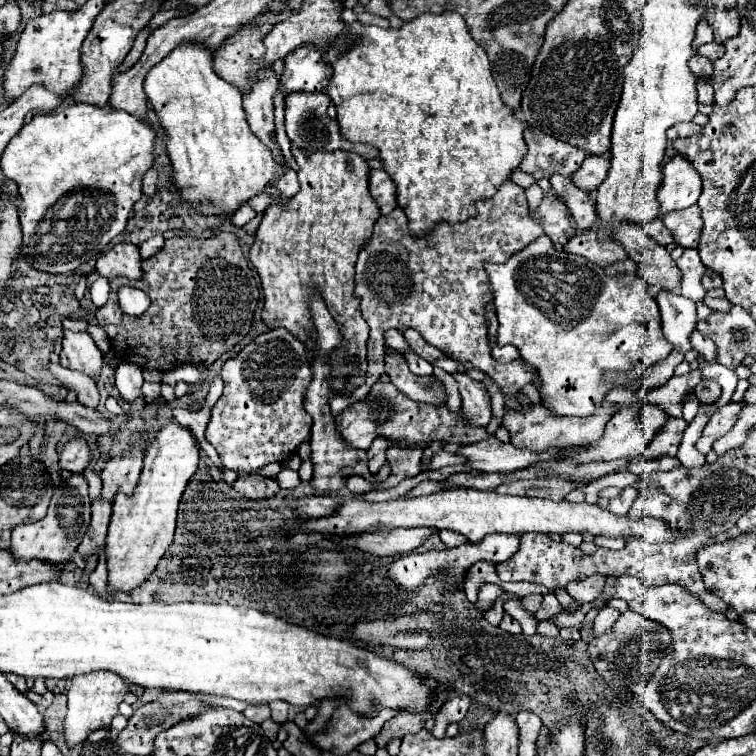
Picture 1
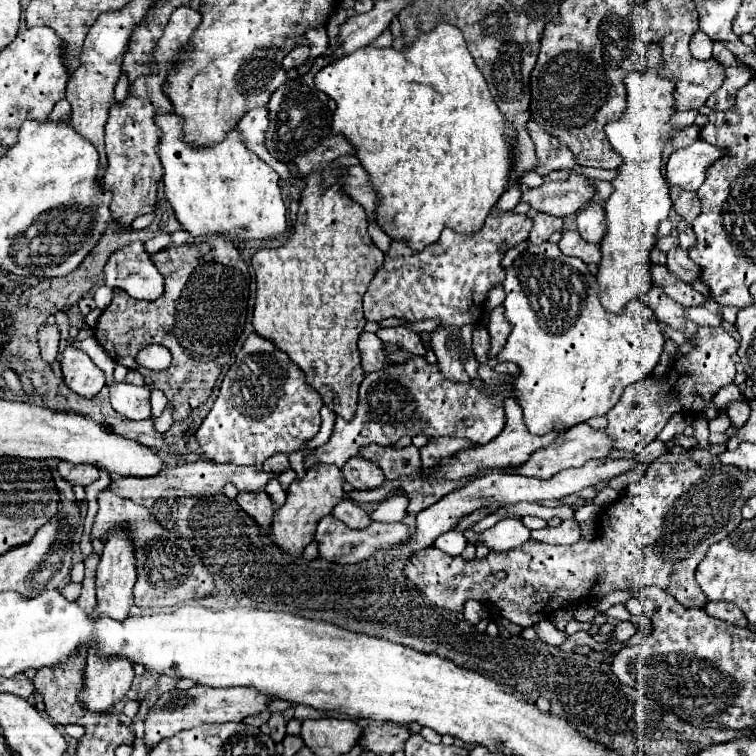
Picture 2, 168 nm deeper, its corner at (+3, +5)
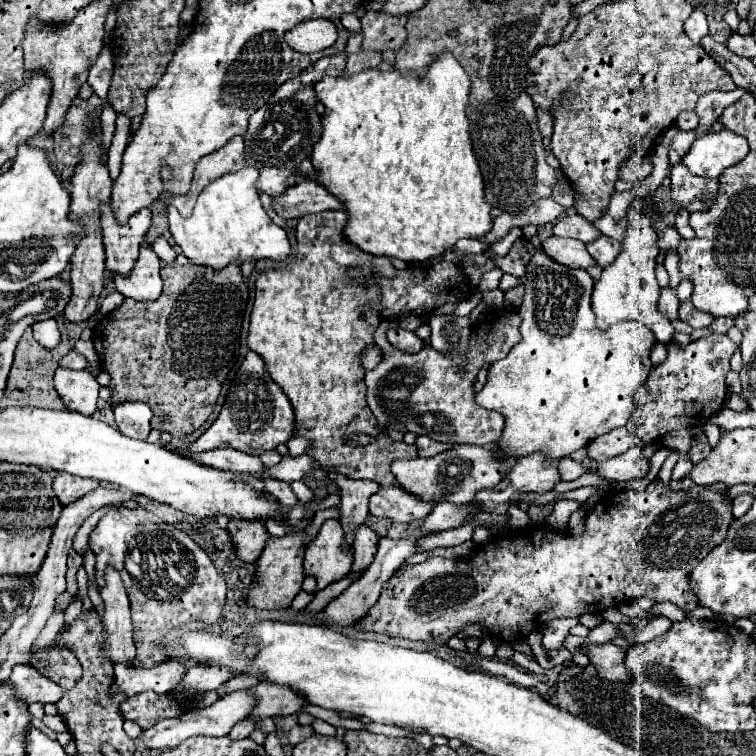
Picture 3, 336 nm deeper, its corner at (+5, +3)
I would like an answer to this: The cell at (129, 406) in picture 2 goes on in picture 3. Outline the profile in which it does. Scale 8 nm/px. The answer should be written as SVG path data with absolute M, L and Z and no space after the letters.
M122 401L114 405L118 429L132 439L146 439L150 433L152 409L142 401Z

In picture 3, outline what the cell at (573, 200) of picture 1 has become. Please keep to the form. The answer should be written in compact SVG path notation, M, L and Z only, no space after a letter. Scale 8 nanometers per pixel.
M600 235L594 241L586 243L586 249L596 259L596 263L600 267L606 267L620 253L620 243L614 241L612 237L608 237L608 235Z

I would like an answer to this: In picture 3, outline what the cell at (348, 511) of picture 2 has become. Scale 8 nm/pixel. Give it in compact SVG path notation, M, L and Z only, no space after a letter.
M358 525L356 531L354 531L354 569L352 571L364 571L374 555L376 555L376 547L378 547L378 541L376 541L376 533L368 527L368 525Z

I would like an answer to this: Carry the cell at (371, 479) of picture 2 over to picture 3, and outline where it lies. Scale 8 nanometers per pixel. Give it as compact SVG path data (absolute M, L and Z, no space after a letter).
M334 473L334 475L328 475L340 489L340 495L342 495L342 503L340 503L340 523L344 527L344 533L346 533L346 539L348 539L348 545L352 545L352 533L354 533L354 527L364 523L366 515L368 515L368 499L370 495L374 495L380 485L374 483L374 481L368 481L368 479L350 479L342 473Z

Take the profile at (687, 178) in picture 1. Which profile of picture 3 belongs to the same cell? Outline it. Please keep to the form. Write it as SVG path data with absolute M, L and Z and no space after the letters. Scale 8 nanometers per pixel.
M722 129L718 133L698 137L692 143L692 149L682 157L682 165L698 177L714 179L726 167L742 161L748 151L750 147L744 137Z

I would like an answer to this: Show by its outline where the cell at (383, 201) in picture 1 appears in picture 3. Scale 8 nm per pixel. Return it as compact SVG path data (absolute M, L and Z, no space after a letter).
M304 179L302 183L288 187L284 195L272 201L278 215L284 219L302 217L306 213L318 213L326 209L344 209L344 203L332 195L322 183Z

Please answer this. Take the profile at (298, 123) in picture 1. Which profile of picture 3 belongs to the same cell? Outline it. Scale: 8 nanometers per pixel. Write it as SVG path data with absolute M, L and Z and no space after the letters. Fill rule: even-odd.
M336 53L332 57L322 57L318 63L308 67L296 79L282 83L268 103L260 107L252 117L248 131L244 135L244 155L246 163L260 167L260 189L272 197L282 195L288 189L288 177L298 175L300 165L306 157L312 155L312 147L320 139L320 115L316 113L316 93L314 83L326 75L342 75L346 69L346 53ZM338 69L338 73L332 73Z

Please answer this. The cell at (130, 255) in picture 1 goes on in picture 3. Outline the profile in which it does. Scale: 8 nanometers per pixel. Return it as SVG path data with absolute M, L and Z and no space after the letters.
M142 245L140 257L136 259L130 275L114 275L114 285L124 297L132 297L136 301L158 299L162 293L160 259L150 247Z

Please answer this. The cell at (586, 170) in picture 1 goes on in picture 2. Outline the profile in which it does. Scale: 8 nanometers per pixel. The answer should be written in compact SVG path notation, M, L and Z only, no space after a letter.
M570 173L570 179L564 183L546 181L538 189L530 189L522 195L522 203L528 203L532 209L556 217L574 215L584 203L588 203L594 195L594 189L588 185L588 179Z

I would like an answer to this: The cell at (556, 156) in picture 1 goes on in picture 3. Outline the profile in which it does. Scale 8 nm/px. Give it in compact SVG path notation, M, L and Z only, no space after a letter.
M538 109L538 131L544 141L548 141L552 137L552 115L548 111Z

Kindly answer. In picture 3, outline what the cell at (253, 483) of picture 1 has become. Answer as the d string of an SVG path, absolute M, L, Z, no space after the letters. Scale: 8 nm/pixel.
M230 519L228 529L236 543L236 553L244 561L256 561L268 541L268 531L260 519Z

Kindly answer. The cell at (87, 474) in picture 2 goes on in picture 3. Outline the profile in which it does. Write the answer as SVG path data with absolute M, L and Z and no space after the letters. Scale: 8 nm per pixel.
M58 473L54 477L54 491L62 505L72 503L74 499L84 497L88 491L94 491L98 487L100 487L100 481L96 479L82 479L82 477L68 475L68 473Z

